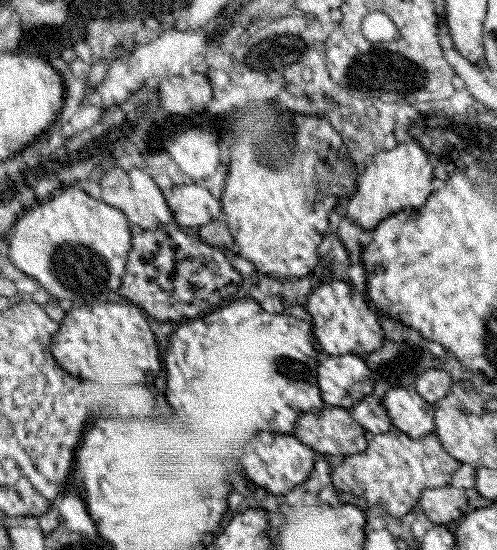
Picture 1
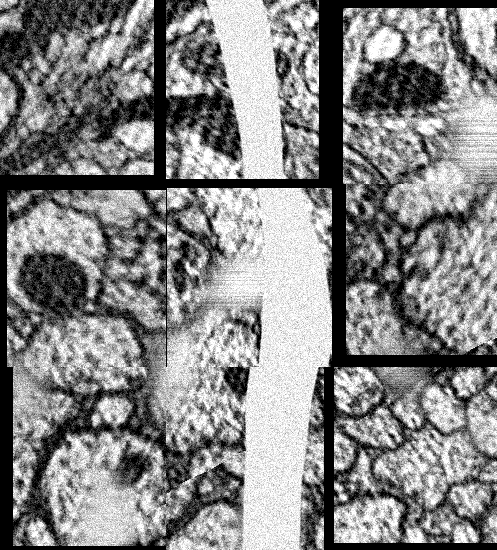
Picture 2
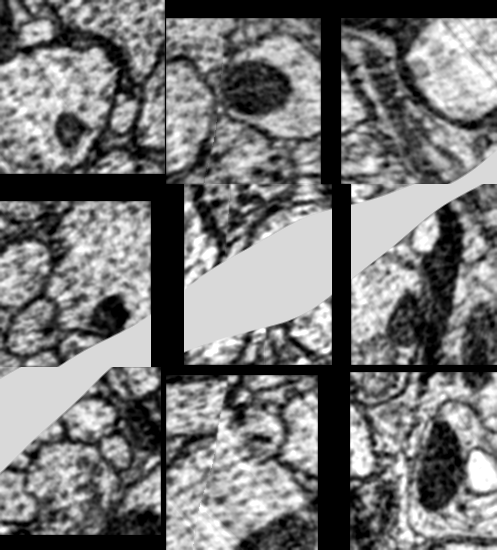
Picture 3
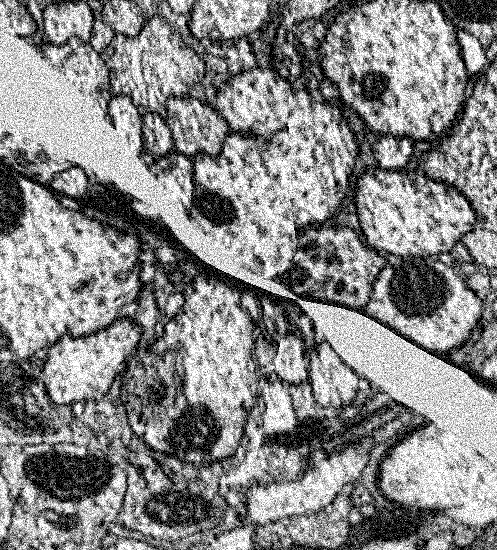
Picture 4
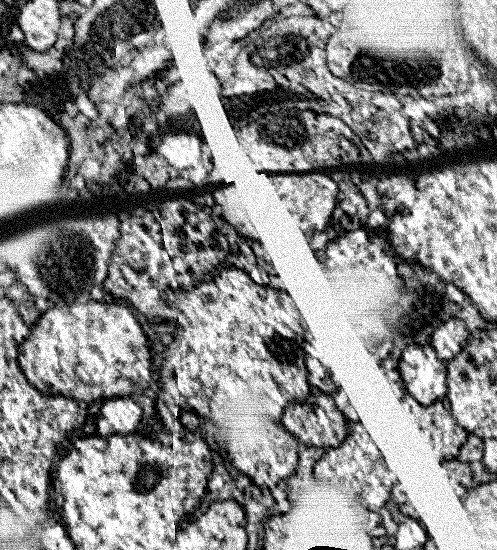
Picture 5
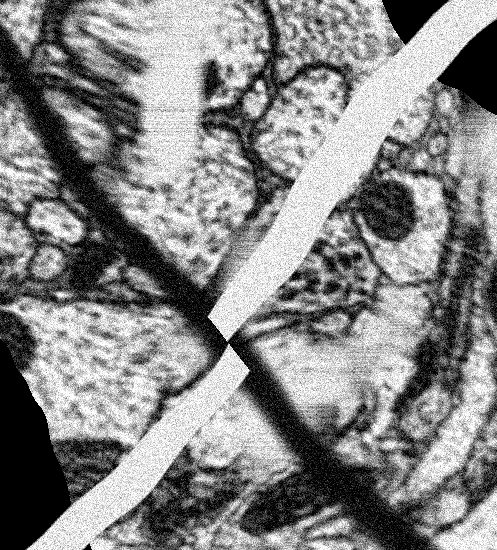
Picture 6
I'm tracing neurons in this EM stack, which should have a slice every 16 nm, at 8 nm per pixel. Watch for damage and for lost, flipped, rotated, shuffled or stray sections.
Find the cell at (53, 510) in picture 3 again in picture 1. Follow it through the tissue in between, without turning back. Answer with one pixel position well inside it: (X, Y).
(475, 427)

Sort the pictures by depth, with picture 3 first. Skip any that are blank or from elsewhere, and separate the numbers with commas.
3, 5, 2, 1, 6, 4

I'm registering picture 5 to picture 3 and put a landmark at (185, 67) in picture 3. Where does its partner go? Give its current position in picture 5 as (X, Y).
(26, 354)

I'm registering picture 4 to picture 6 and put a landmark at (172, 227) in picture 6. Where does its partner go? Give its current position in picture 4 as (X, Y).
(258, 214)

